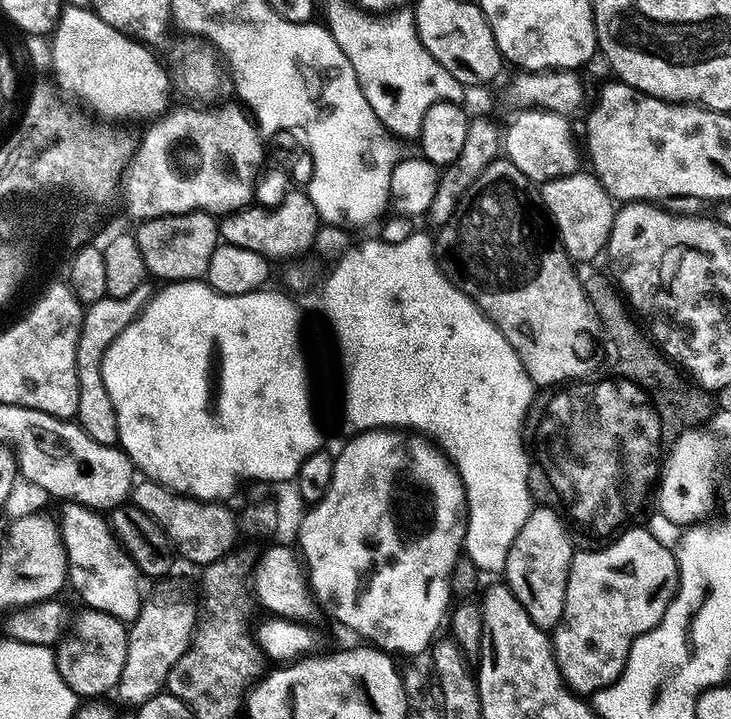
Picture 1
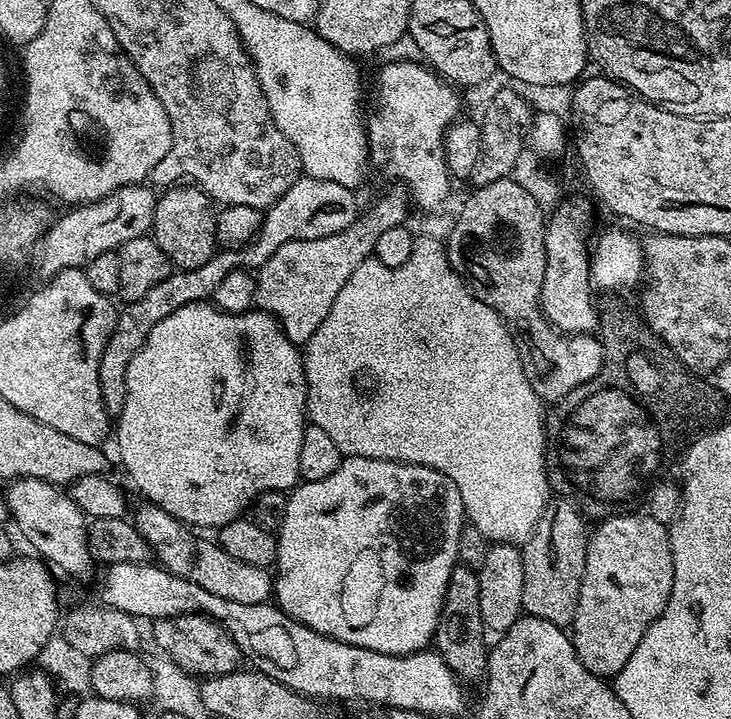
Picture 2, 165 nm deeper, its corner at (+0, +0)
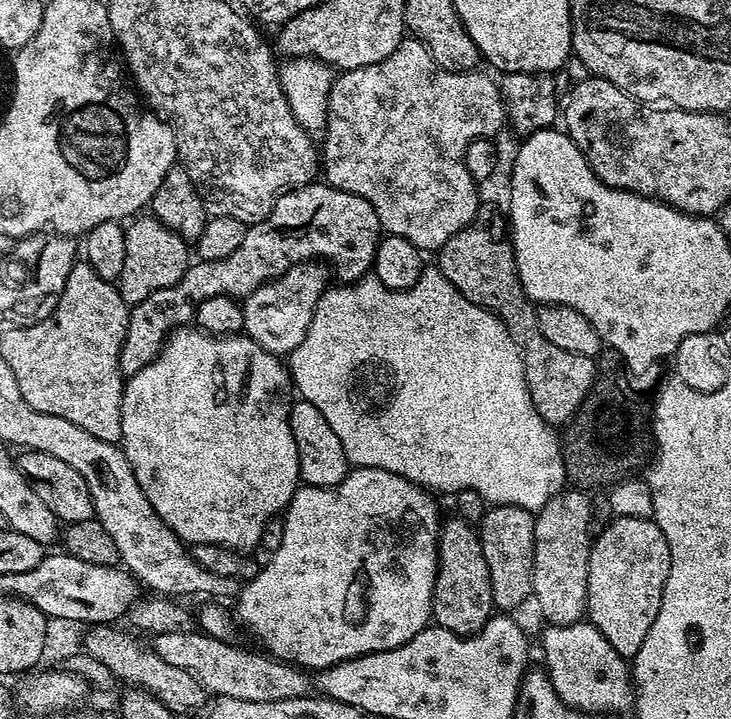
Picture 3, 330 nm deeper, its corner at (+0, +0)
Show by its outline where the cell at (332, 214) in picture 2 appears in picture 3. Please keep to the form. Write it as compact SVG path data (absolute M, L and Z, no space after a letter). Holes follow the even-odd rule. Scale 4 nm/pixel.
M313 182L292 189L276 200L266 222L249 227L246 238L242 238L242 246L238 246L230 258L193 263L174 286L156 290L150 298L131 305L126 338L120 347L121 376L133 376L150 366L163 350L169 333L193 323L197 305L203 300L218 295L243 298L268 280L286 274L295 264L309 262L327 262L334 269L337 281L361 280L372 272L374 254L381 239L380 219L366 198L338 190L327 182Z

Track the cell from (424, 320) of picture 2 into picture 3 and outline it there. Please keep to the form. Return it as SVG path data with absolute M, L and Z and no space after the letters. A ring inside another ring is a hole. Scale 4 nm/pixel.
M428 266L418 282L406 290L390 290L382 286L375 274L364 276L361 280L341 283L340 288L329 287L322 294L318 306L314 309L314 318L306 330L306 338L290 353L286 367L290 373L291 383L300 391L299 395L306 402L318 408L322 418L330 422L334 434L338 434L338 442L342 442L342 450L346 450L349 465L358 468L381 468L390 470L399 476L405 476L420 487L440 492L456 492L459 488L469 488L481 501L489 500L489 505L513 504L535 513L543 508L545 502L554 494L552 488L552 432L553 429L541 418L534 402L530 398L530 390L526 386L524 367L520 361L518 346L510 338L504 323L490 310L470 302L456 289L454 282L446 278L439 267Z

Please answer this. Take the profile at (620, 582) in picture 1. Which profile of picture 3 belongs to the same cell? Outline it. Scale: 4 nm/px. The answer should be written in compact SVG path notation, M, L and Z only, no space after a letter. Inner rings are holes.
M615 517L592 541L588 549L588 603L586 616L593 626L601 632L625 658L634 658L646 642L646 634L658 618L658 610L662 602L662 594L666 586L666 578L670 574L670 546L666 542L666 534L657 526L655 519Z

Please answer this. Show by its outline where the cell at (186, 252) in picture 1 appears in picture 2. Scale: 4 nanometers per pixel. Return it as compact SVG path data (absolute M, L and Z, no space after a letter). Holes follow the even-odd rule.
M195 186L168 188L156 198L156 209L152 215L150 235L158 242L162 254L172 263L173 269L197 268L218 251L216 243L217 209L205 192Z

